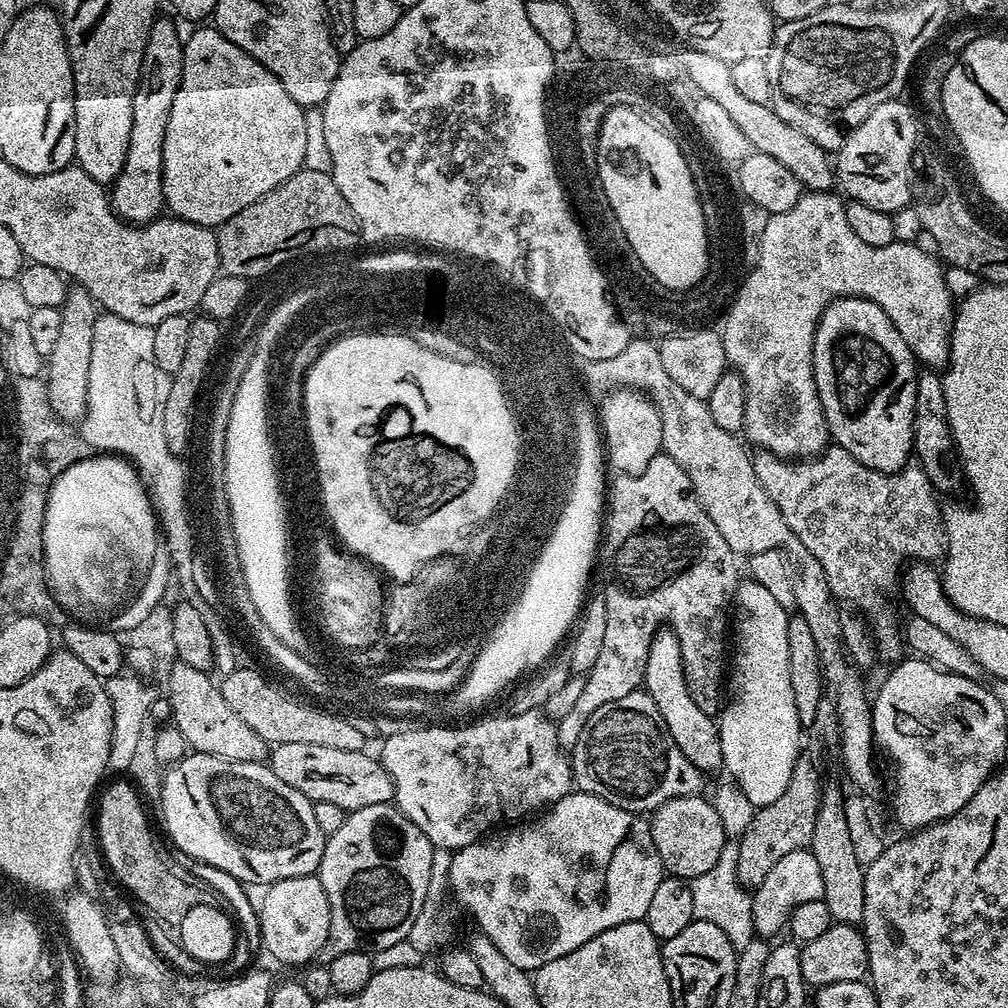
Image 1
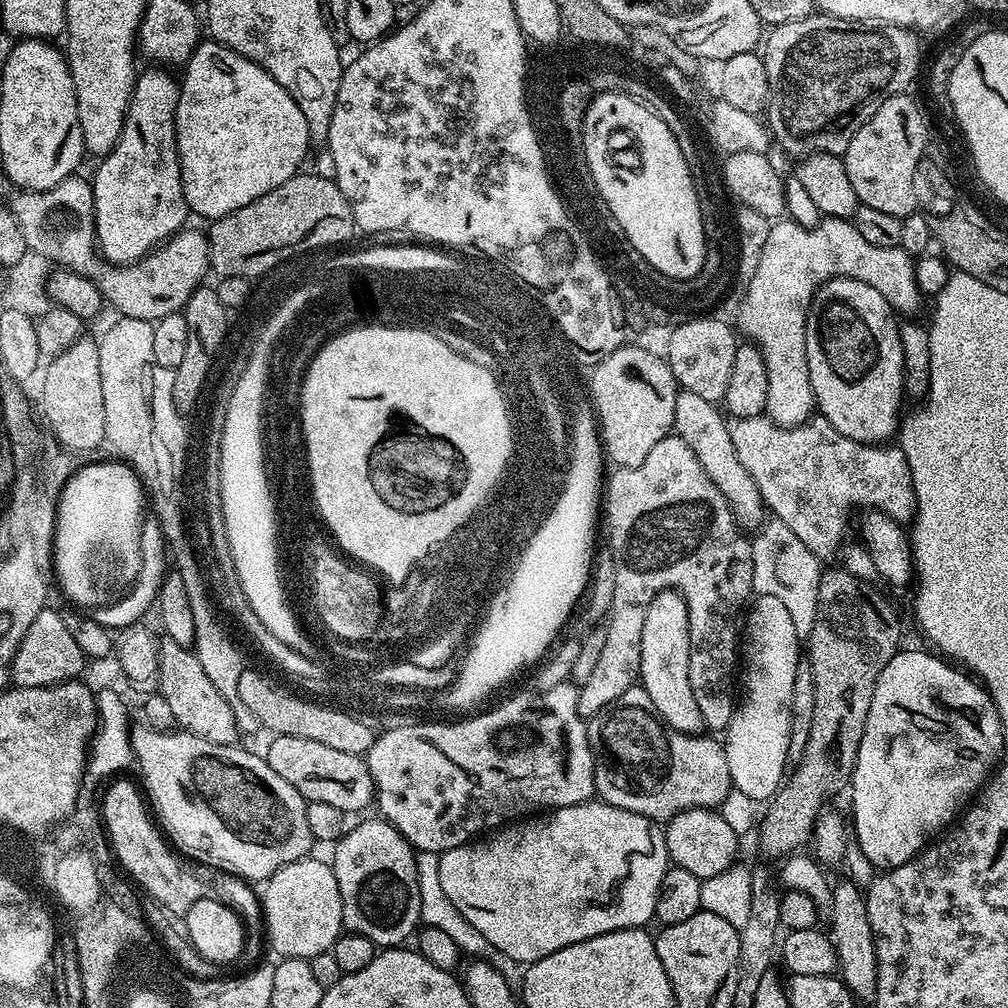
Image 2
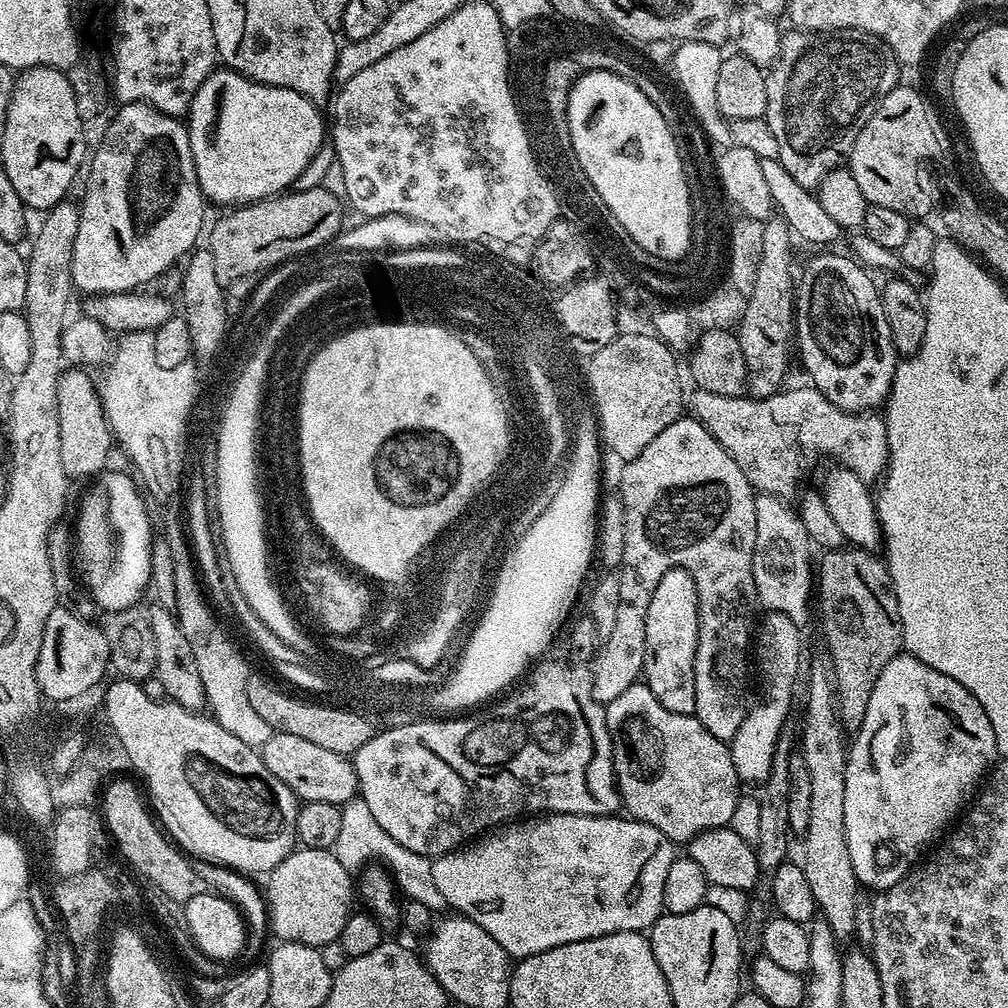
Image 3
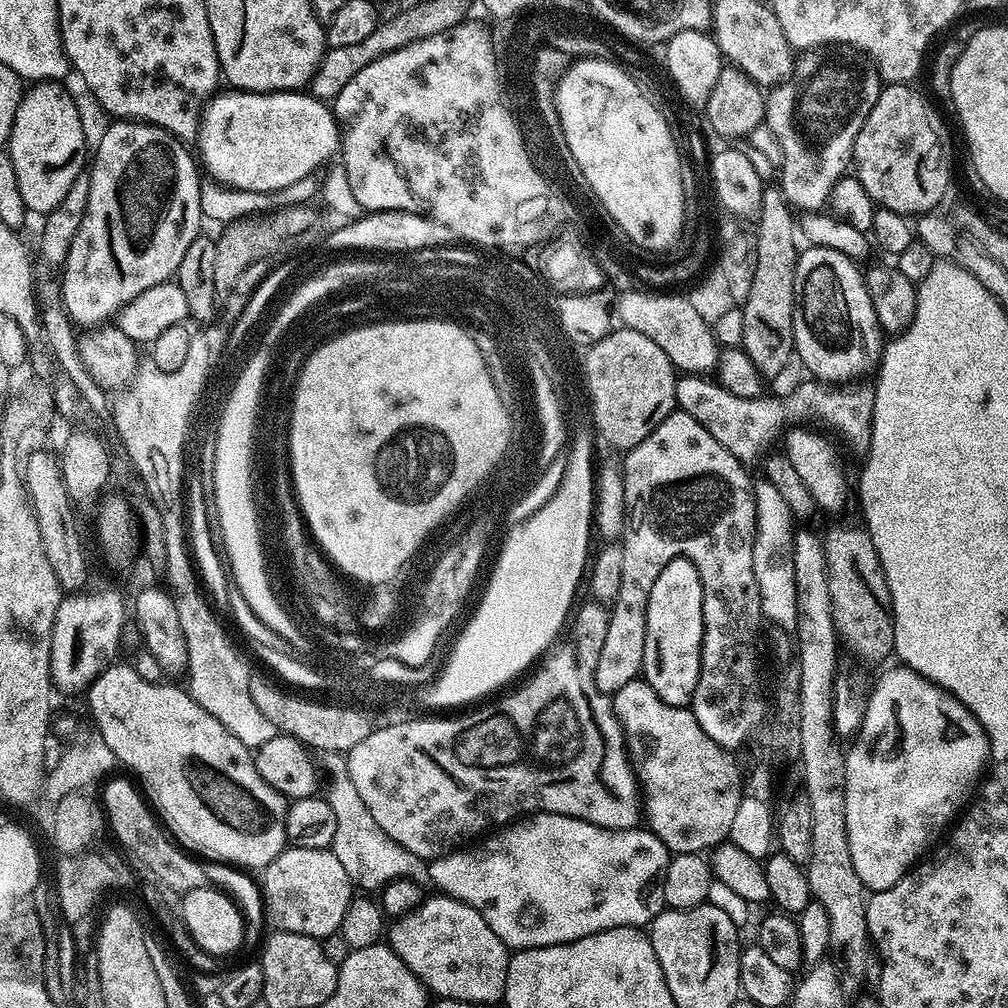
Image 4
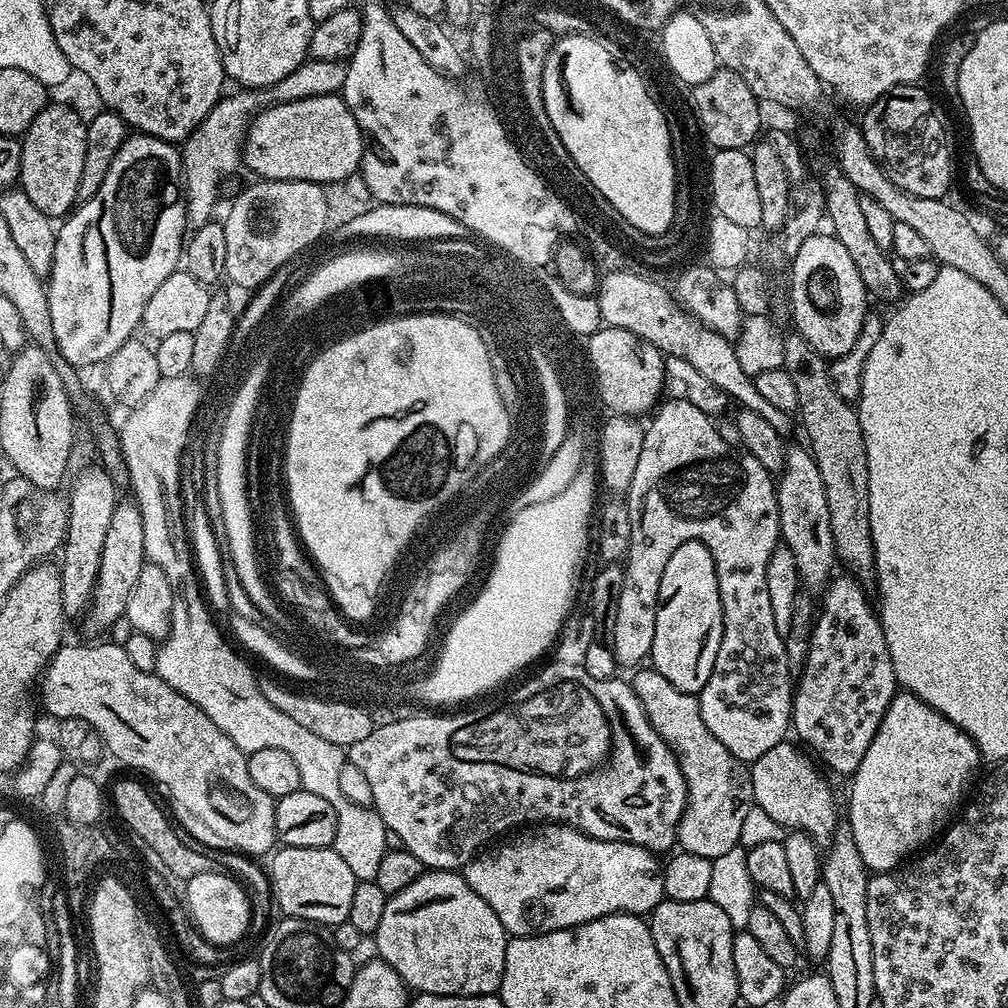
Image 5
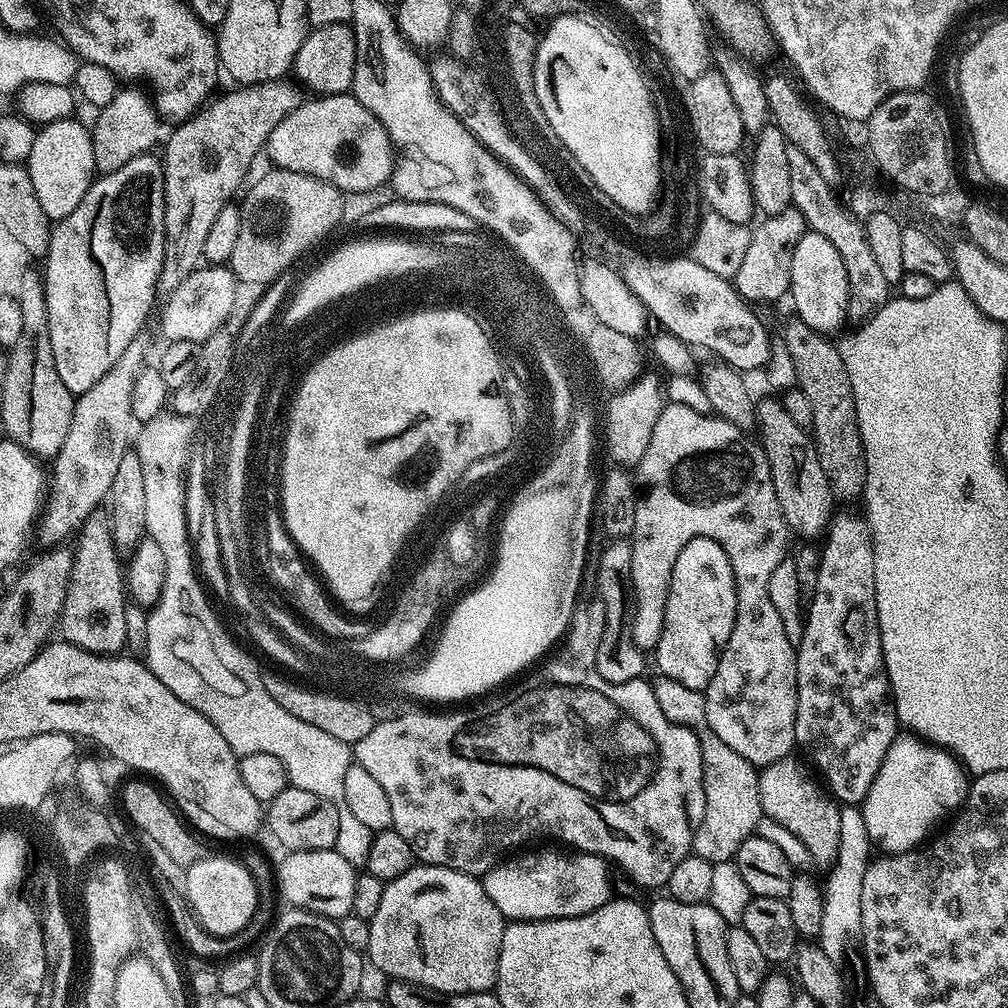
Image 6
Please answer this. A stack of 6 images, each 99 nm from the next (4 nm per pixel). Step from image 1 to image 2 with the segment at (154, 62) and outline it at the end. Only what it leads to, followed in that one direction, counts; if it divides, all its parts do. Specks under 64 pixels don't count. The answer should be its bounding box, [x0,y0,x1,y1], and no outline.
[90,66,190,265]

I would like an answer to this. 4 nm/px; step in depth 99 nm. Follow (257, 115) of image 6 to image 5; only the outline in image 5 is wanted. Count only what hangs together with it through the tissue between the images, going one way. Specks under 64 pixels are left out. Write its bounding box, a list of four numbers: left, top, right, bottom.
[180,60,347,229]

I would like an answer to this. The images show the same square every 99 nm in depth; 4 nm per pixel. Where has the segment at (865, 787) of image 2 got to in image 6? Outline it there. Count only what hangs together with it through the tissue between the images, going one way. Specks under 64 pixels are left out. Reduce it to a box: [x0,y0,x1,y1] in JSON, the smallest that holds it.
[862,734,969,854]

